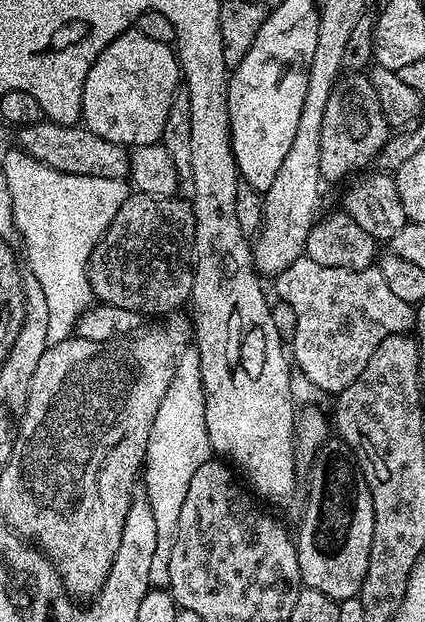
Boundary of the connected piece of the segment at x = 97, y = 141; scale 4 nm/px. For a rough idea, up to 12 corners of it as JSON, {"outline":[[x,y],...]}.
{"outline":[[84,126],[20,127],[20,149],[57,171],[121,181],[130,151]]}

